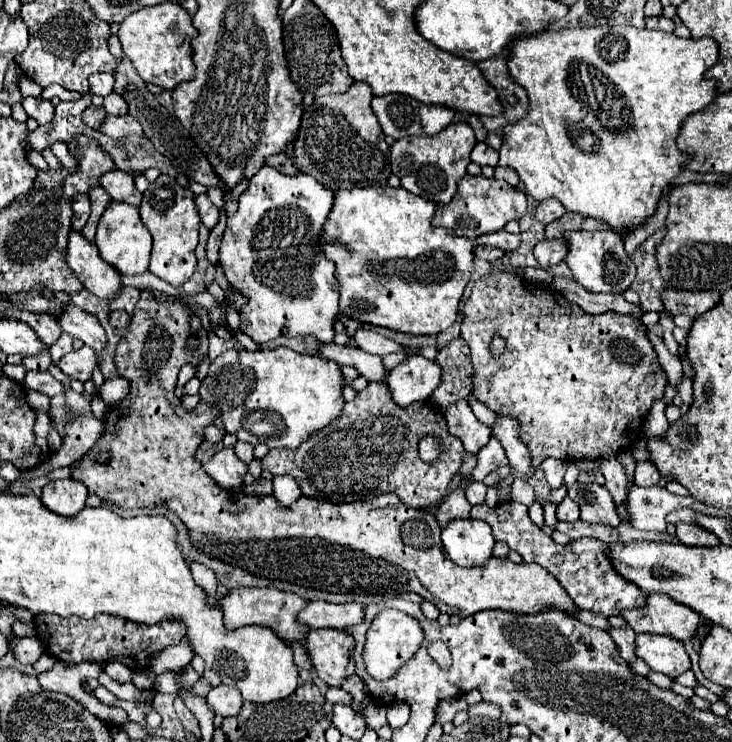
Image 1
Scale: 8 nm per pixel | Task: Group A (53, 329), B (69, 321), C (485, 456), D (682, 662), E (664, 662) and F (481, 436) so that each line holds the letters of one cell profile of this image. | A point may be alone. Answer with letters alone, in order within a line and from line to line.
A
B
C
D E
F

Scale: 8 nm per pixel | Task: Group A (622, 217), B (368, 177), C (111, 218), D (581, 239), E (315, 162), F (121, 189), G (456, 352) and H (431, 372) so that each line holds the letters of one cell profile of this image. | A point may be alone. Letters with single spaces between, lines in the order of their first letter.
A
B E
C
D
F
G
H

